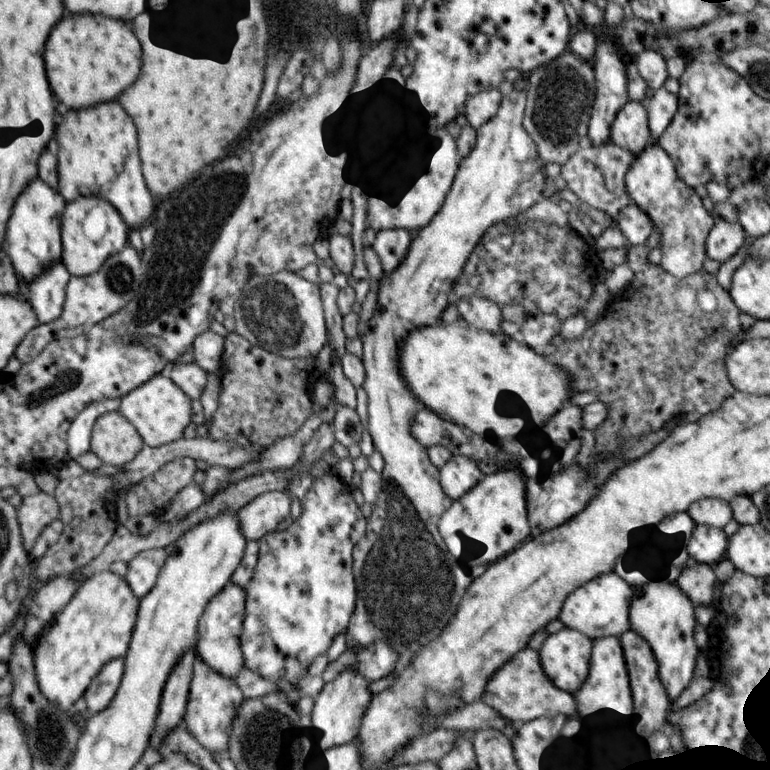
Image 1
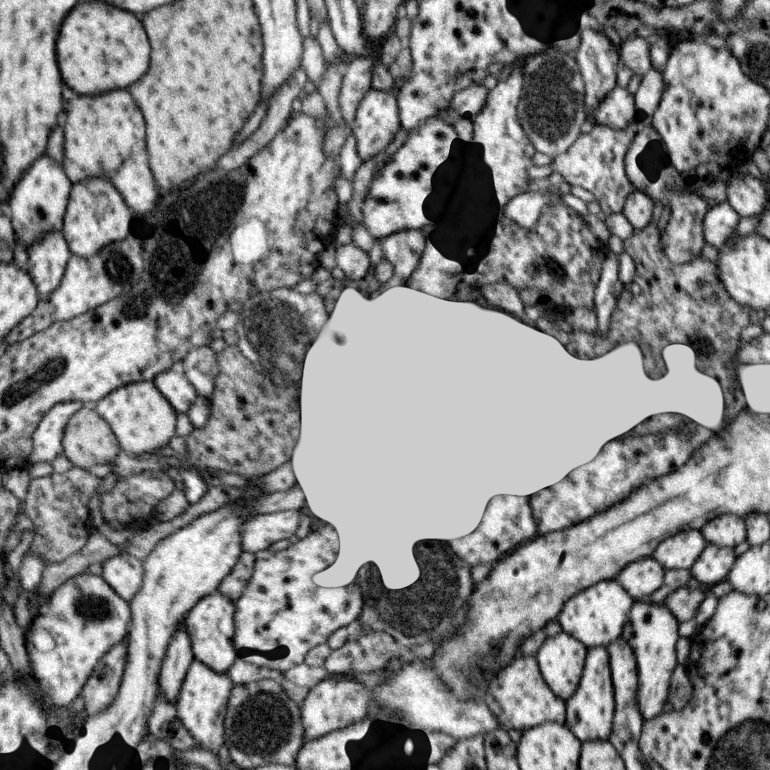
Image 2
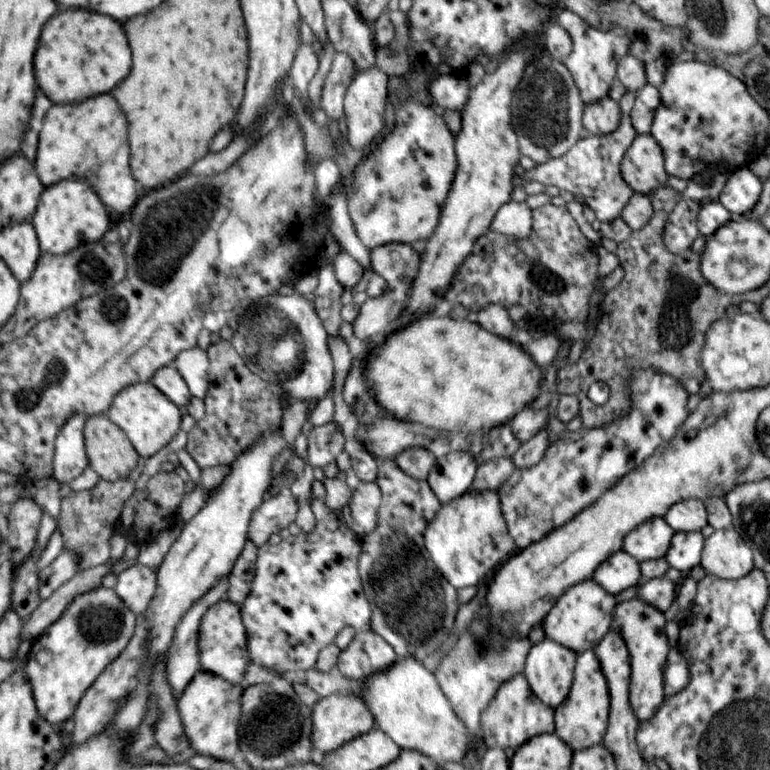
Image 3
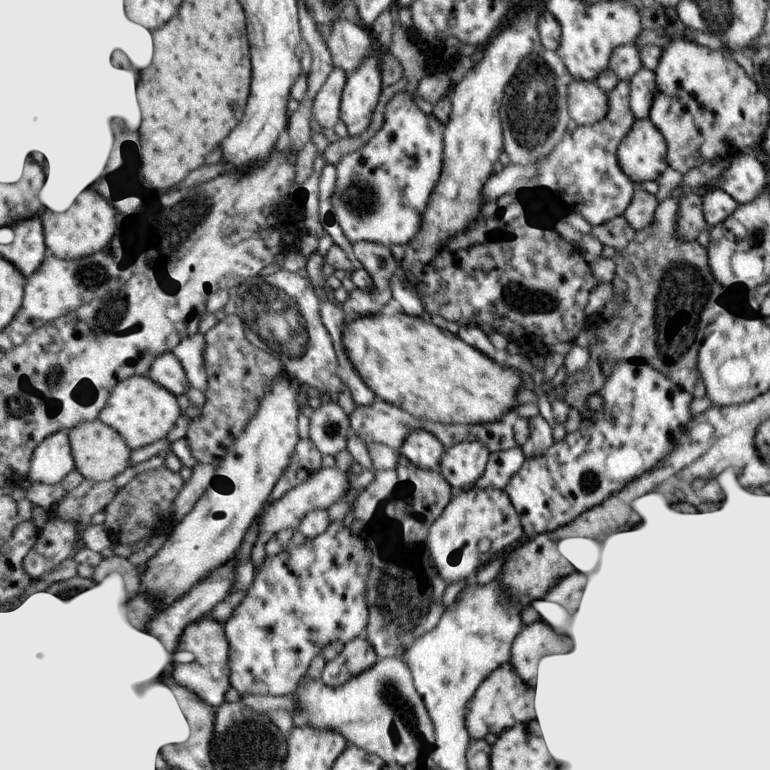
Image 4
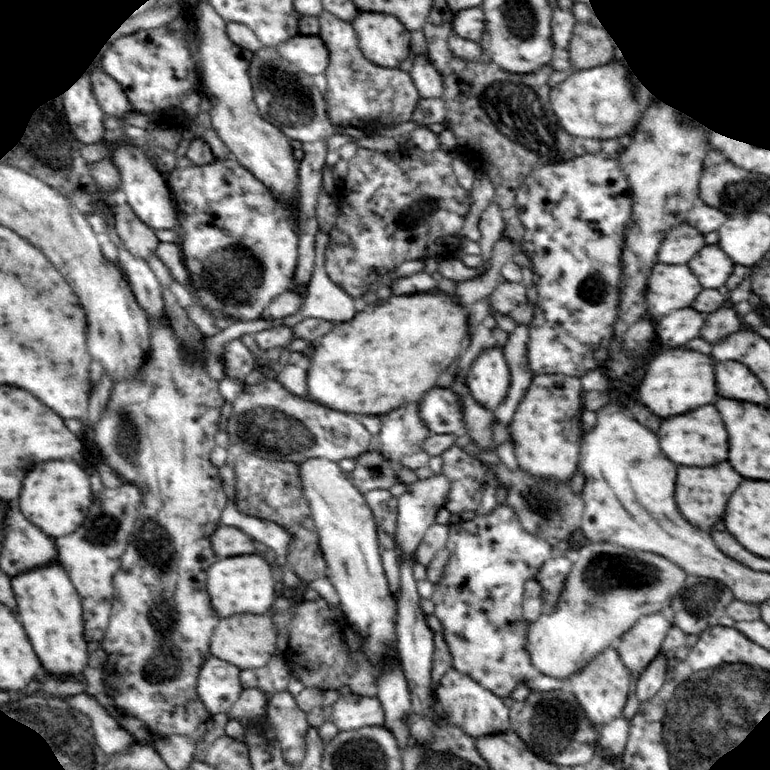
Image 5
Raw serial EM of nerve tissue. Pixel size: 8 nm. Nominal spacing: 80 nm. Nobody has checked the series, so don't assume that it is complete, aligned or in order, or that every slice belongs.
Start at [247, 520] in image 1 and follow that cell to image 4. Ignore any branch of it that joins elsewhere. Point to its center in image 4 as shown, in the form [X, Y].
[322, 490]

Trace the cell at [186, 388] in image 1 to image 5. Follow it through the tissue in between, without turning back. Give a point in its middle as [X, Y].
[227, 541]

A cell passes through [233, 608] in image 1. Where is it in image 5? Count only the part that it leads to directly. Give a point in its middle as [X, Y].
[464, 702]

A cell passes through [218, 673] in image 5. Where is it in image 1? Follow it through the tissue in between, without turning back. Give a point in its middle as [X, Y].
[80, 436]

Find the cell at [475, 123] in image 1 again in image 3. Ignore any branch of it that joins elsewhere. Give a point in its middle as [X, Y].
[449, 92]

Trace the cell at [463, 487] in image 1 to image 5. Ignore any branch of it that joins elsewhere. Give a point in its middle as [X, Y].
[489, 379]

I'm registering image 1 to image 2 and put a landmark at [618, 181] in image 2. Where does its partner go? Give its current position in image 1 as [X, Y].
[617, 196]

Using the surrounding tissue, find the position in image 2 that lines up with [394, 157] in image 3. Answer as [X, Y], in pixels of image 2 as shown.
[399, 158]

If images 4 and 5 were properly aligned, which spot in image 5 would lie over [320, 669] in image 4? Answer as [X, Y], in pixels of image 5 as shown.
[542, 613]

